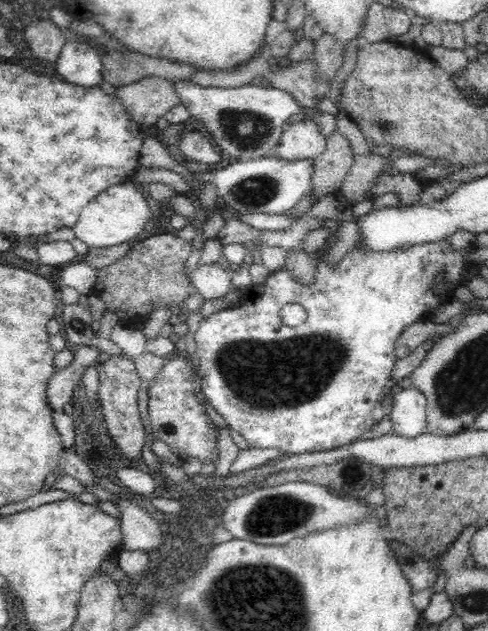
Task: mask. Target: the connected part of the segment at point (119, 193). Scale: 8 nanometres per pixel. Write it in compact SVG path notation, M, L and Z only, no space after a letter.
M132 179L128 182L109 187L98 195L78 218L76 227L73 227L75 237L86 246L96 249L114 247L120 243L130 242L139 233L151 218L150 206L140 191L140 187Z

